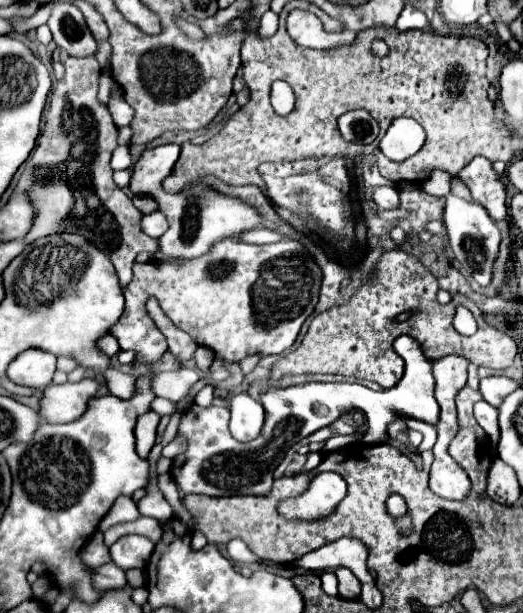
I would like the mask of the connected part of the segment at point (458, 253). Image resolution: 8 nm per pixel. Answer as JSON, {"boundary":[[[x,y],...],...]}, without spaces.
{"boundary":[[[452,194],[446,196],[442,222],[446,226],[448,242],[456,260],[474,276],[474,280],[480,286],[488,286],[492,280],[492,262],[496,260],[498,246],[500,246],[500,230],[496,222],[488,216],[488,212],[480,204],[456,198]]]}

